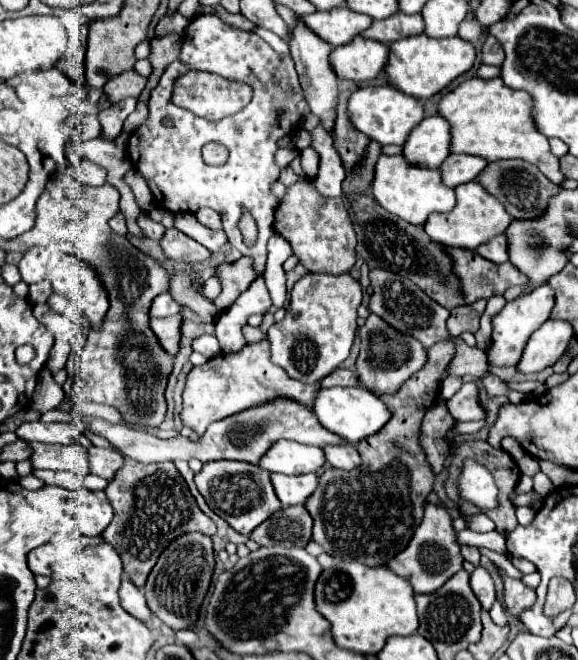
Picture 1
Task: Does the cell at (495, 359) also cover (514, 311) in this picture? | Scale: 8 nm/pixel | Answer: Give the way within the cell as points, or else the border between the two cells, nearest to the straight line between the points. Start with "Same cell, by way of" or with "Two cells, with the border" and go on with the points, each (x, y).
Same cell, by way of (505, 336)

